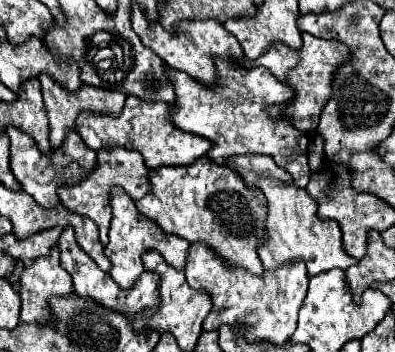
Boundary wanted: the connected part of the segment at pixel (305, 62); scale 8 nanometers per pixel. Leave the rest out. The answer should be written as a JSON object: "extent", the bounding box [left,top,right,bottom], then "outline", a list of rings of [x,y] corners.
{"extent":[241,33,351,133],"outline":[[[303,33],[303,49],[301,51],[293,51],[293,49],[277,43],[277,47],[271,47],[271,51],[267,51],[265,55],[261,55],[255,61],[245,59],[245,57],[241,59],[241,63],[245,67],[265,67],[279,81],[287,81],[295,89],[295,99],[291,101],[291,107],[271,107],[271,115],[285,113],[293,119],[295,127],[299,127],[301,131],[307,131],[307,133],[315,133],[319,115],[321,115],[323,107],[327,105],[329,97],[333,95],[335,71],[341,67],[341,63],[345,65],[349,61],[351,61],[351,53],[349,53],[347,45],[343,45],[339,41],[319,39],[309,33]]]}

